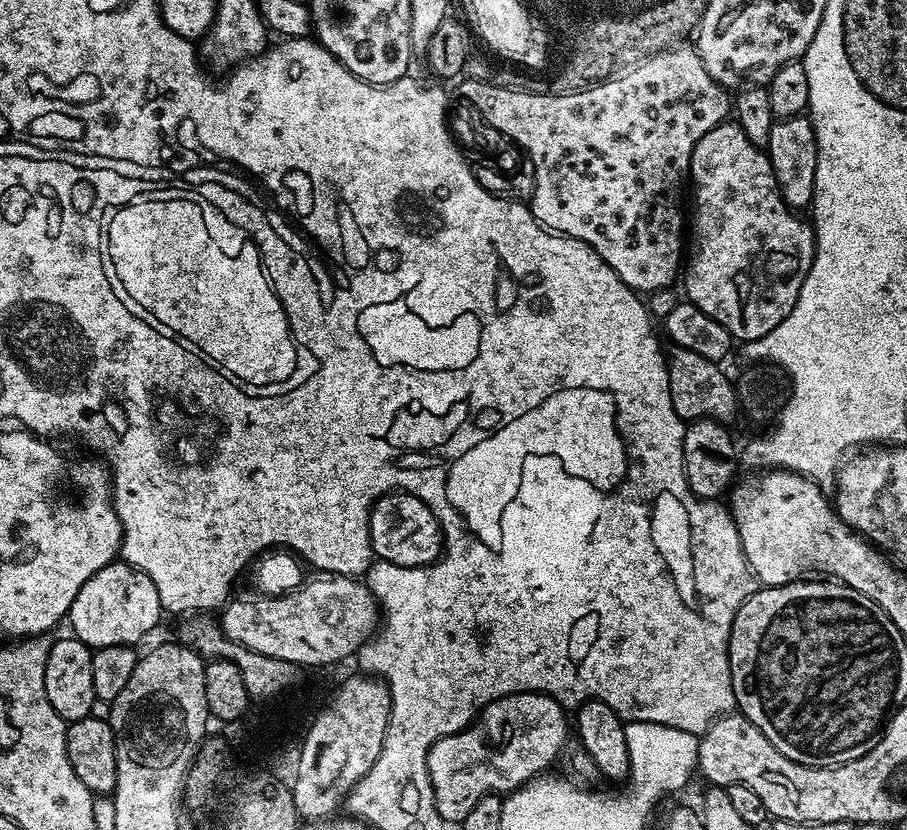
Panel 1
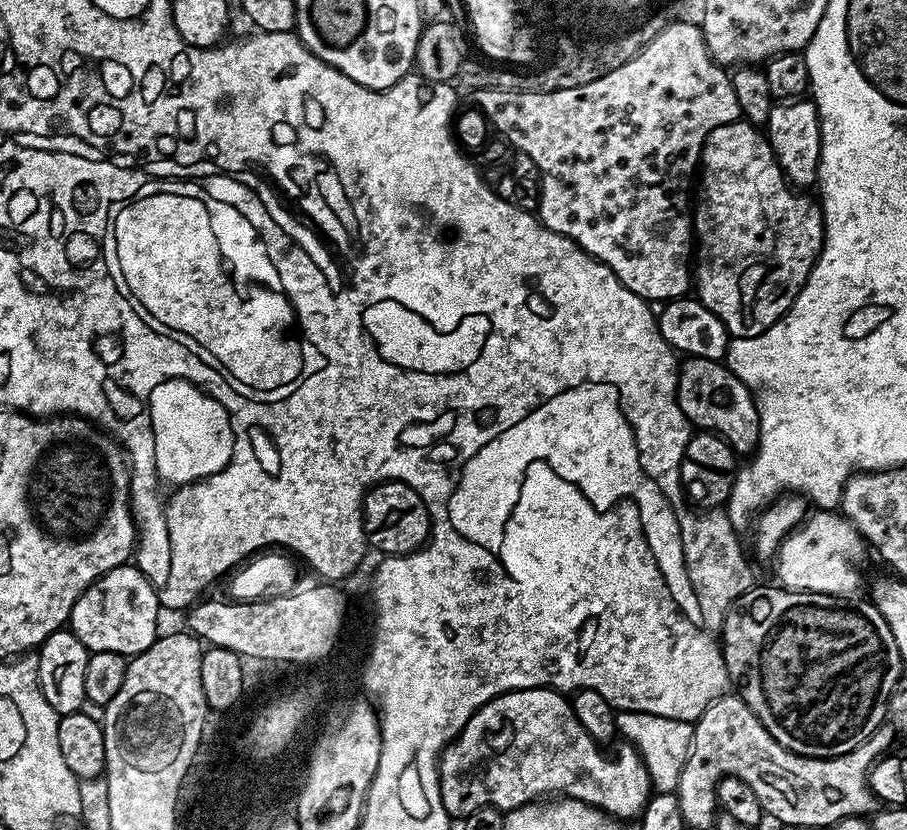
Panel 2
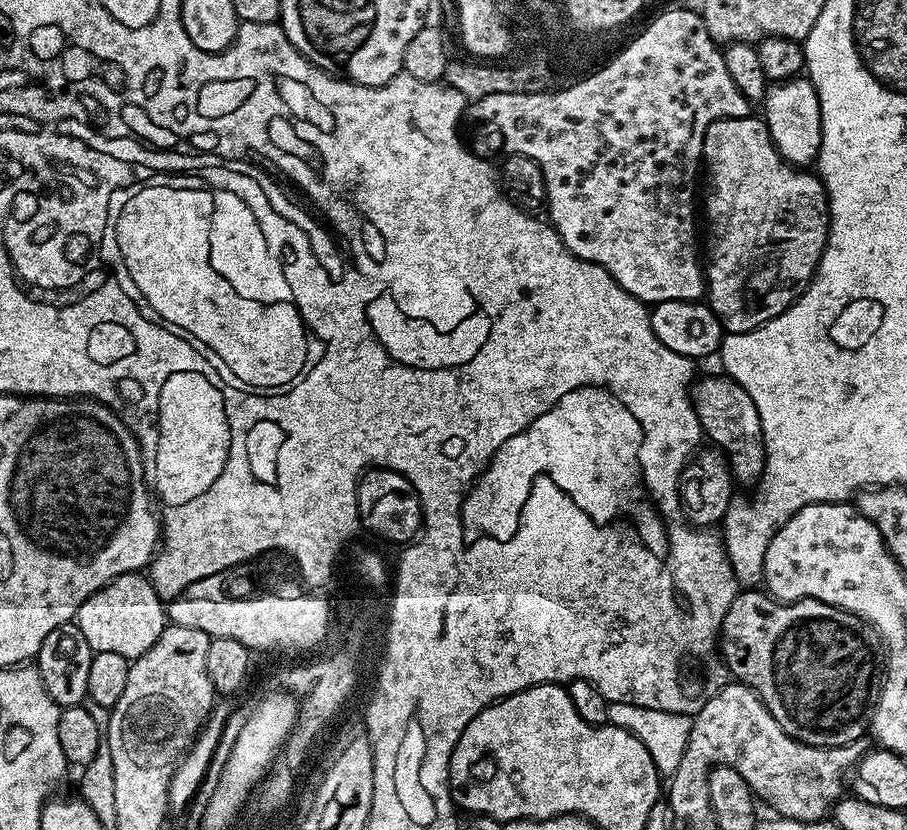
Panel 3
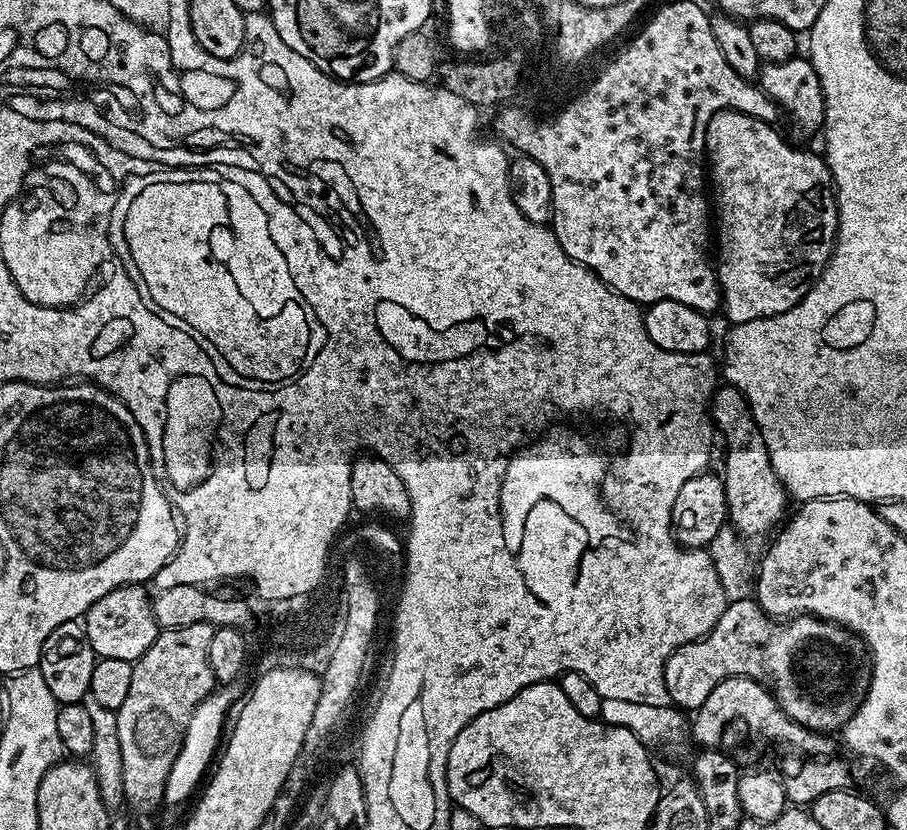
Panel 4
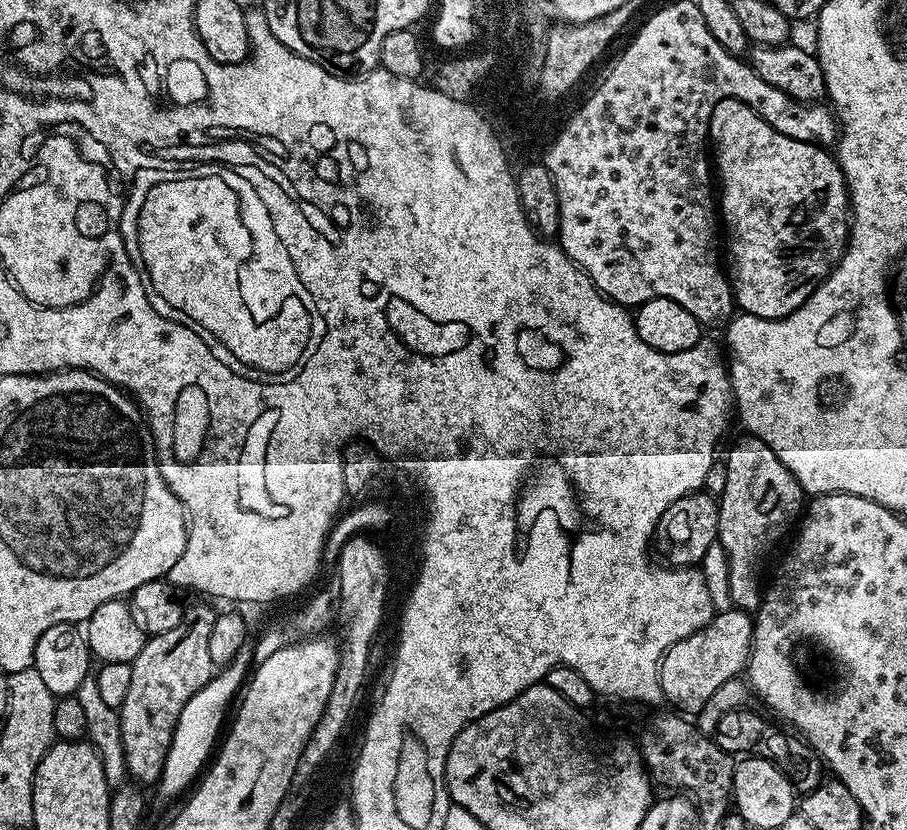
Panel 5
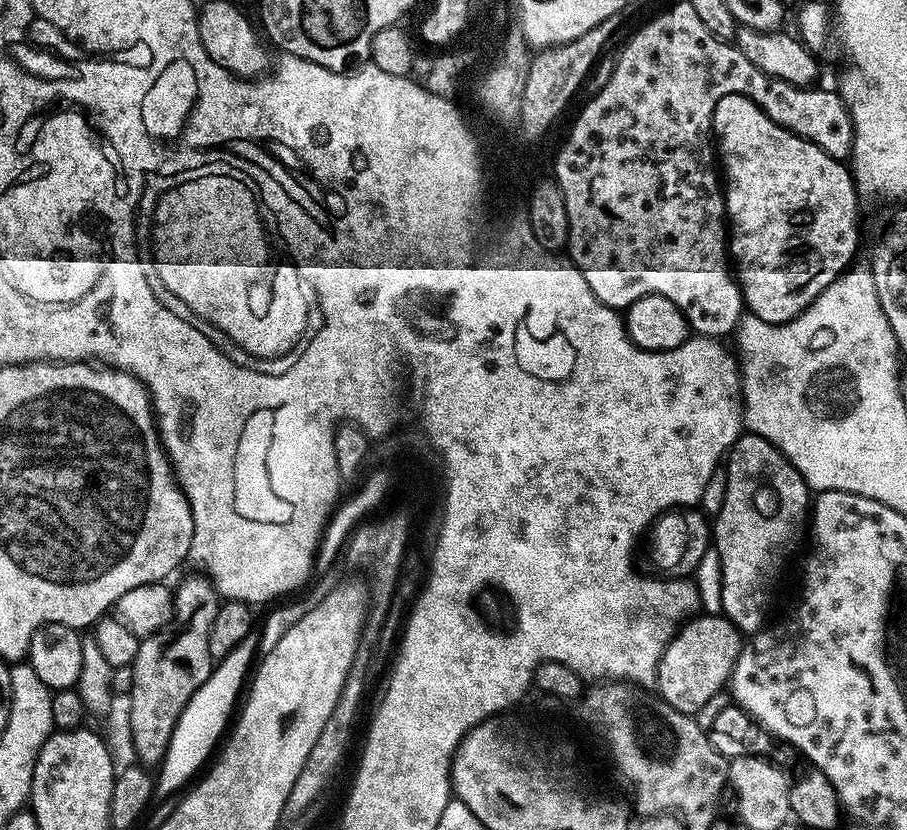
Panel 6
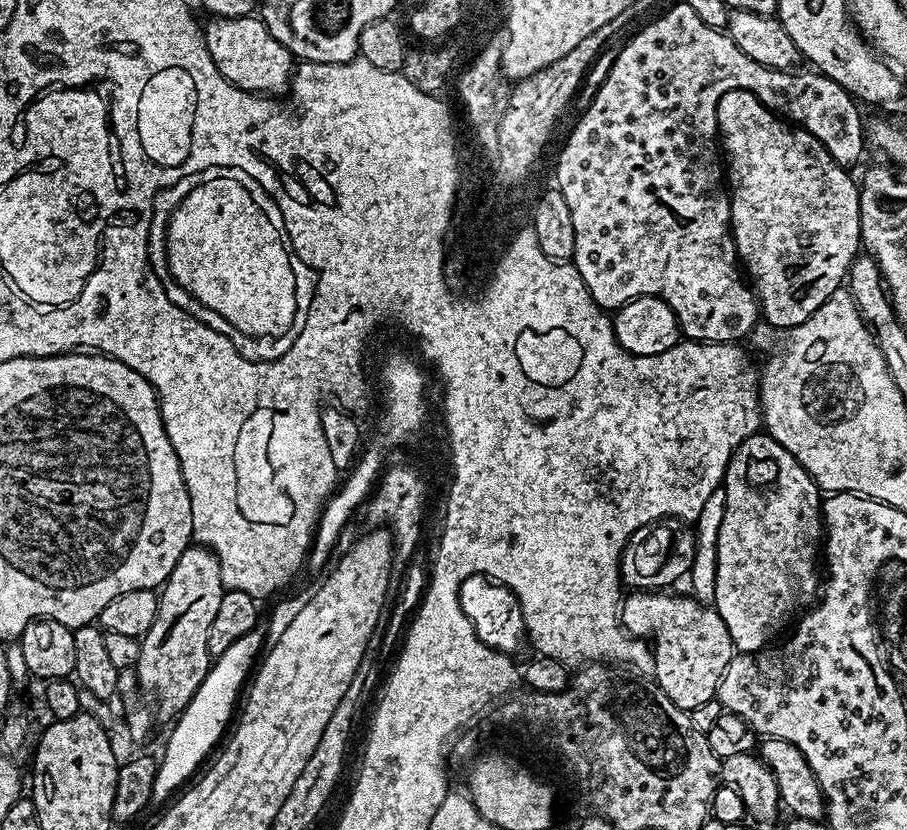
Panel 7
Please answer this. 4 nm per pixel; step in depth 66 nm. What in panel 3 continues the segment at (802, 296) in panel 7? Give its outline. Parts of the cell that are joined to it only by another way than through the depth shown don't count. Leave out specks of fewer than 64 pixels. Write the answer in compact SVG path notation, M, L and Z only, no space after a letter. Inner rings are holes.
M749 114L742 118L722 118L715 120L704 135L703 175L708 175L708 193L702 196L702 216L708 219L708 260L706 256L706 303L713 314L724 325L725 333L749 332L761 328L766 322L778 318L792 304L792 301L808 289L812 275L816 273L818 262L828 241L828 195L819 175L812 170L801 170L787 164L772 144L768 128L759 115Z

